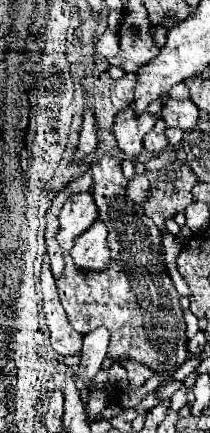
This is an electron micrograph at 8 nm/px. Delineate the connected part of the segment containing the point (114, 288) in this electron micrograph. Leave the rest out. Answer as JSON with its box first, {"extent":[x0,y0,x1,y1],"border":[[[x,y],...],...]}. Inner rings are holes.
{"extent":[56,156,188,402],"border":[[[102,156],[90,164],[90,170],[94,174],[94,202],[100,218],[108,226],[108,246],[112,256],[104,270],[94,272],[78,268],[66,252],[64,272],[56,278],[60,302],[74,330],[84,335],[101,326],[108,328],[108,352],[124,352],[122,356],[138,360],[160,374],[162,382],[156,388],[156,396],[164,402],[183,384],[174,378],[174,370],[164,368],[180,368],[188,360],[188,350],[180,296],[162,264],[160,230],[142,208],[126,196],[128,180],[122,174],[120,160],[114,156]]]}

